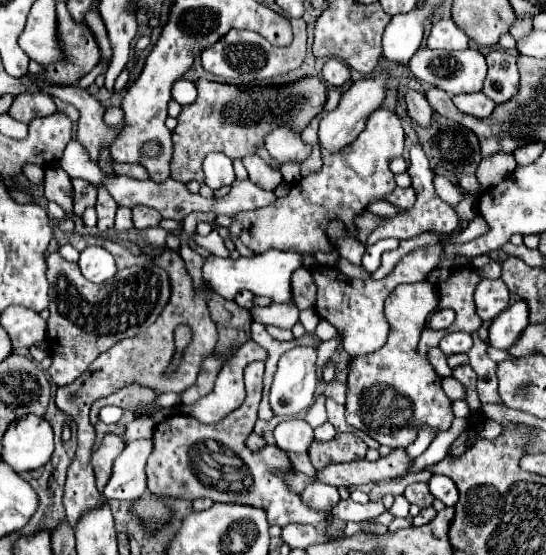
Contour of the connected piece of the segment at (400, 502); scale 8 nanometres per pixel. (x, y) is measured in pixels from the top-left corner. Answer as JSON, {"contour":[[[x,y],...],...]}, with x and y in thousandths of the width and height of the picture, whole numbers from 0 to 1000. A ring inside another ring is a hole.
{"contour":[[[740,892],[723,895],[723,906],[718,910],[714,921],[723,932],[744,932],[749,926],[751,906],[744,901]]]}

